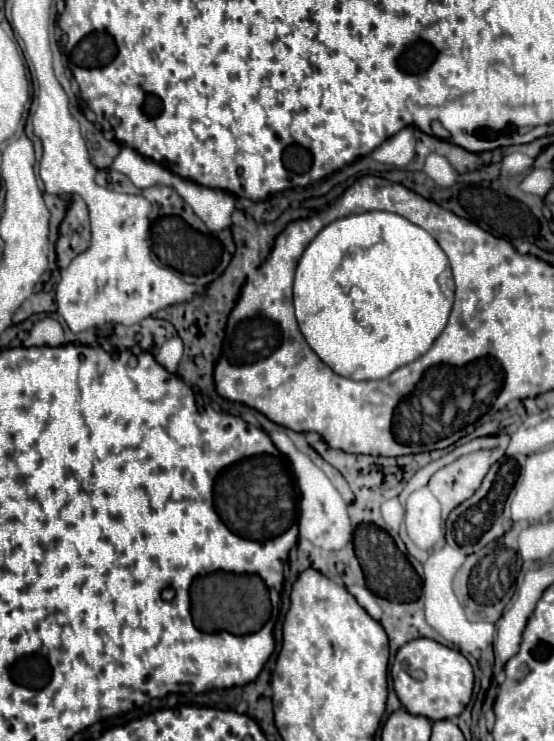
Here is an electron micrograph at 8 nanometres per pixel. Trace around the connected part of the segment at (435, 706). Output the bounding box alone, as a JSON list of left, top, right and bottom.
[391,639,475,721]

